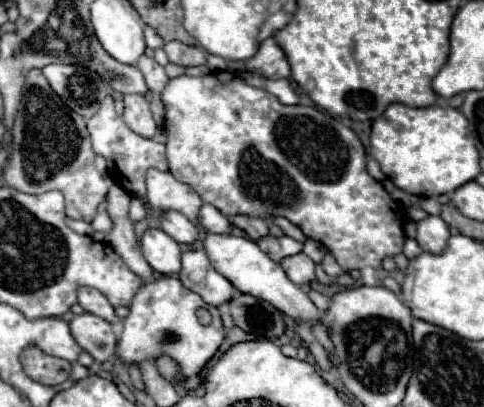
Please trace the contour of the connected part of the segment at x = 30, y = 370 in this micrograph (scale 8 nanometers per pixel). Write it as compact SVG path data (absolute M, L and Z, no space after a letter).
M36 348L24 350L20 360L22 360L22 366L30 378L34 378L42 384L48 384L48 386L62 384L70 374L70 364L66 360L46 356L44 352L40 352Z

